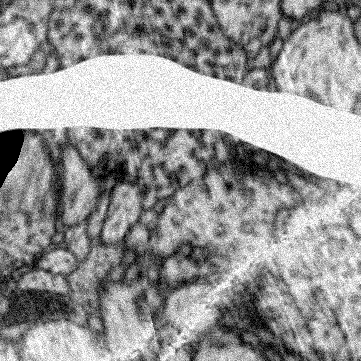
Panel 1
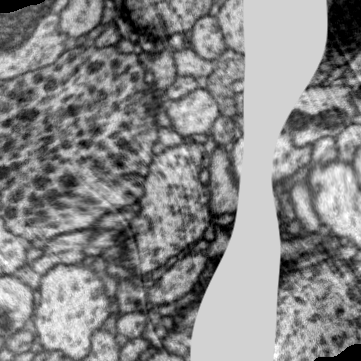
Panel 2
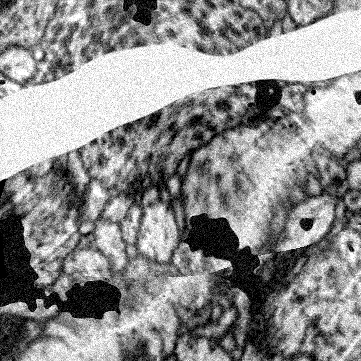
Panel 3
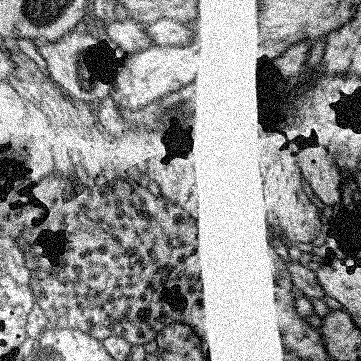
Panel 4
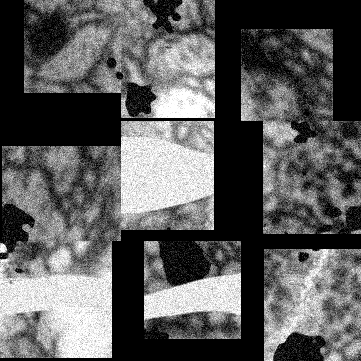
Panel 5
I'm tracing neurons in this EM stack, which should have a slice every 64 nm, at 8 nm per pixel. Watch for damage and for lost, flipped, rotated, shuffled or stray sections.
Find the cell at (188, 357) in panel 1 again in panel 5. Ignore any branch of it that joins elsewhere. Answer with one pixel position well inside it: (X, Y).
(104, 81)

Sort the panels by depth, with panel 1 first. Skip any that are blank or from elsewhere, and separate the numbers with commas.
1, 2, 3, 4, 5

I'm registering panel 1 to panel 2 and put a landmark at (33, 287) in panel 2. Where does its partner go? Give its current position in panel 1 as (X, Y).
(291, 27)

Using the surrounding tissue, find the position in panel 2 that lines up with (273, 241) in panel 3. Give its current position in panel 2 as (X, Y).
(195, 245)

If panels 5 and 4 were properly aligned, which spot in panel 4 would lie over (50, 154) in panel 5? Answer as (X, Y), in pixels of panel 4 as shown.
(351, 343)

